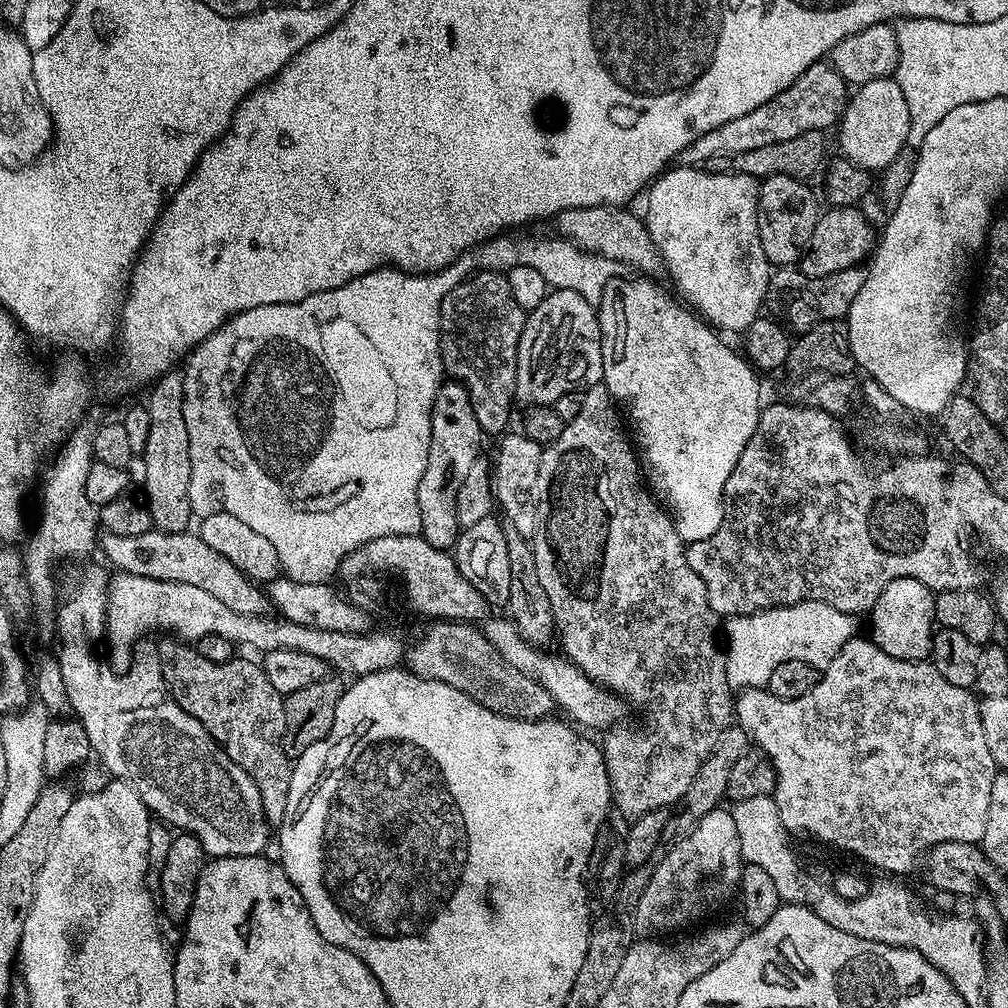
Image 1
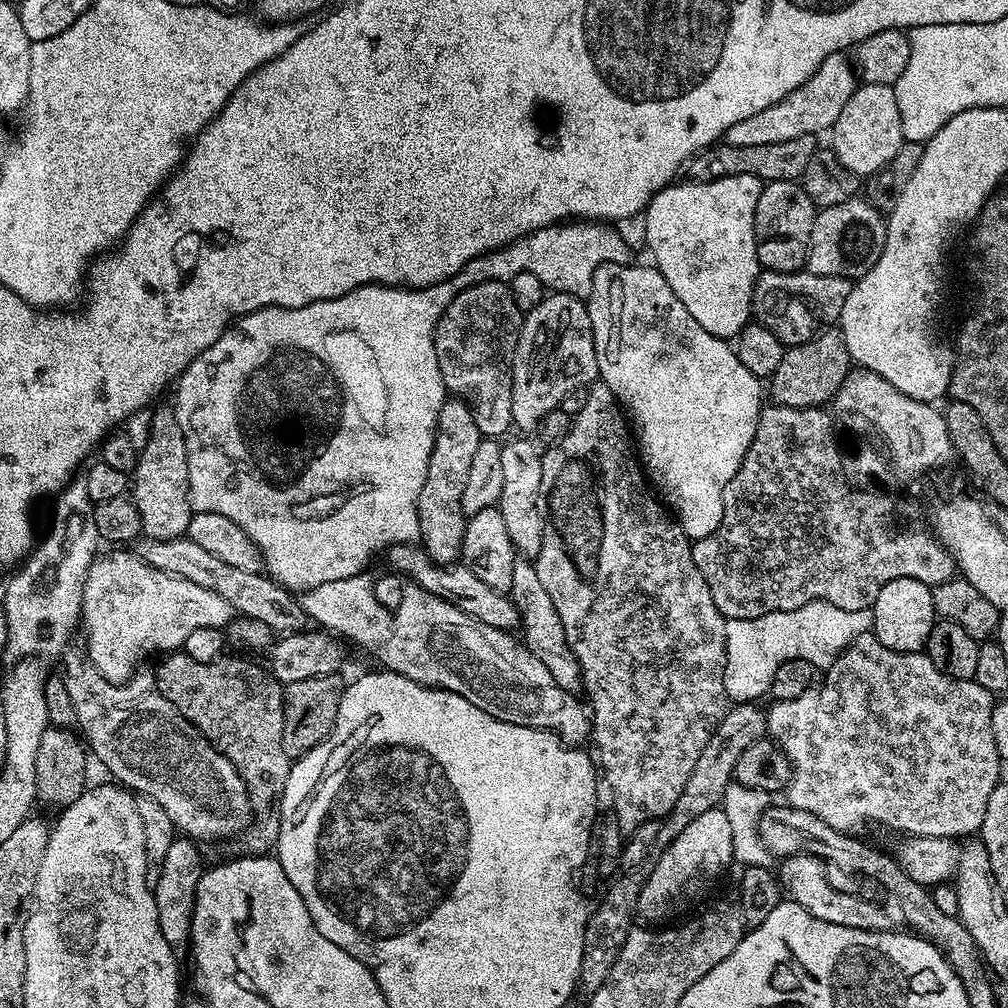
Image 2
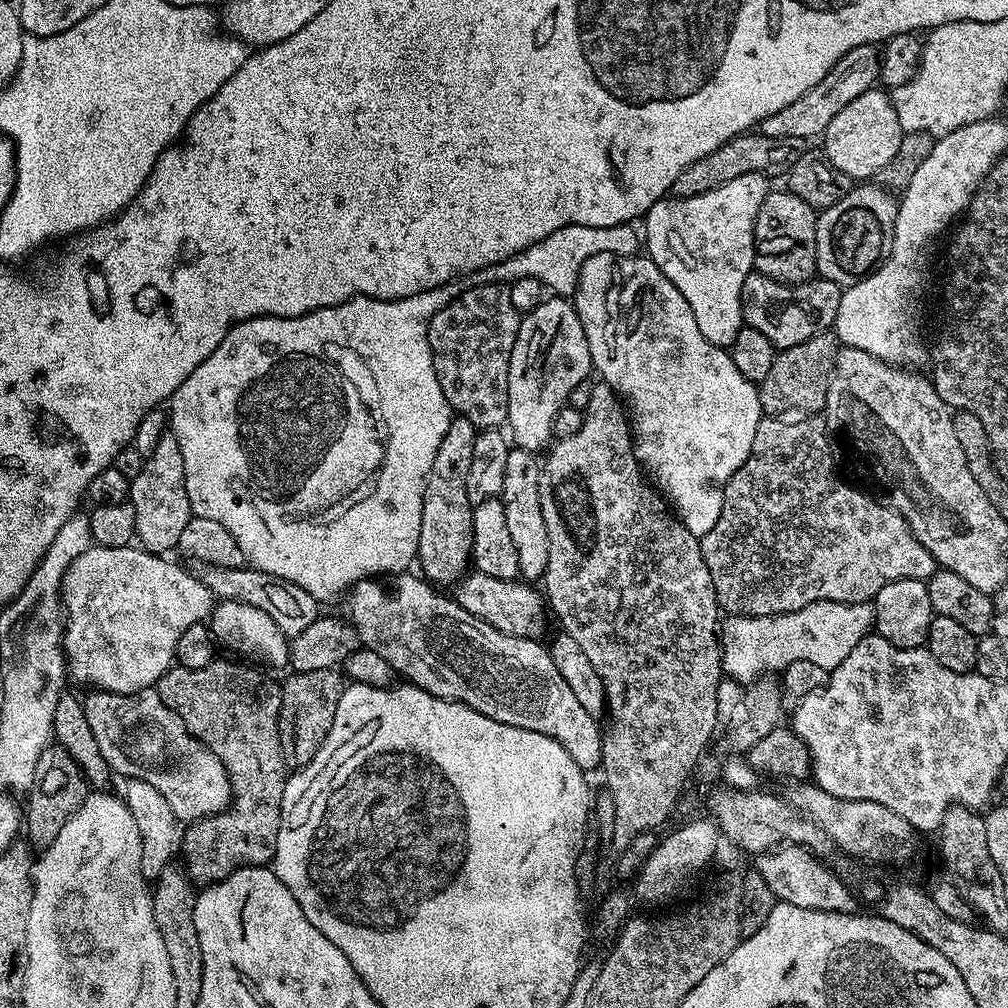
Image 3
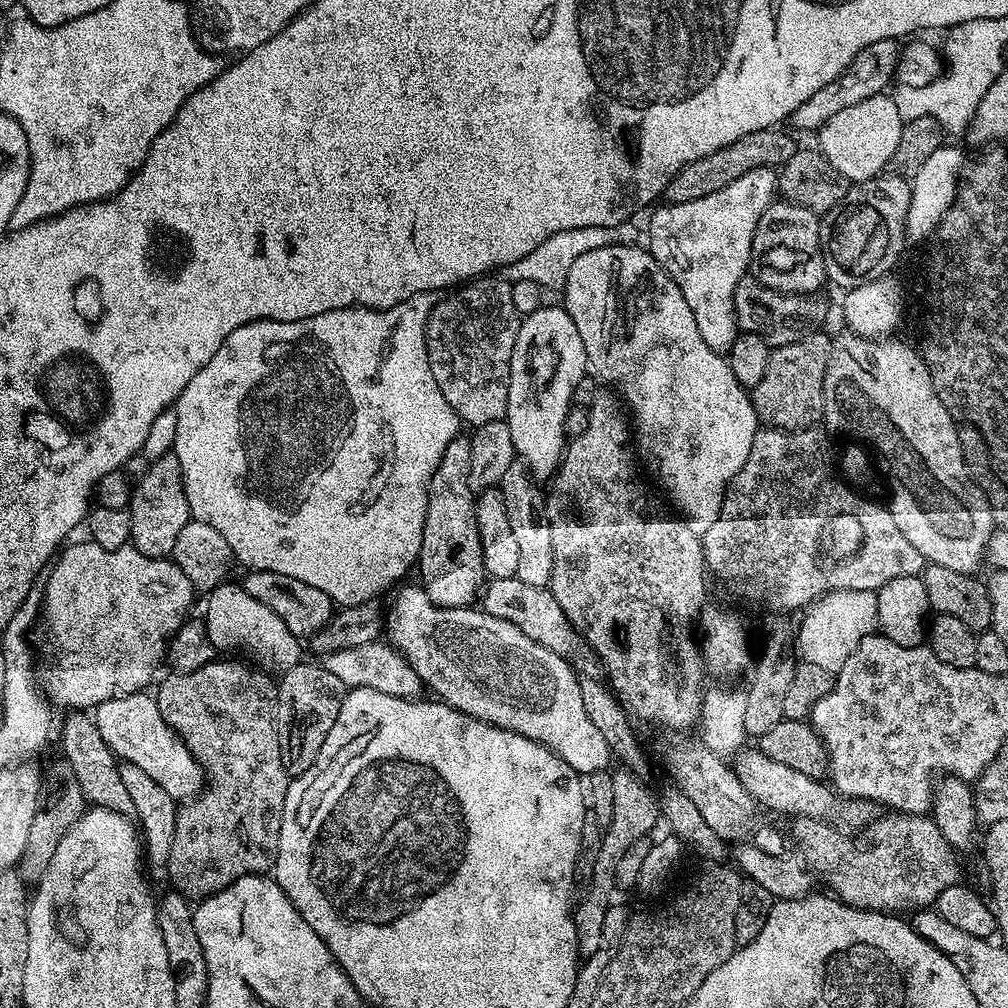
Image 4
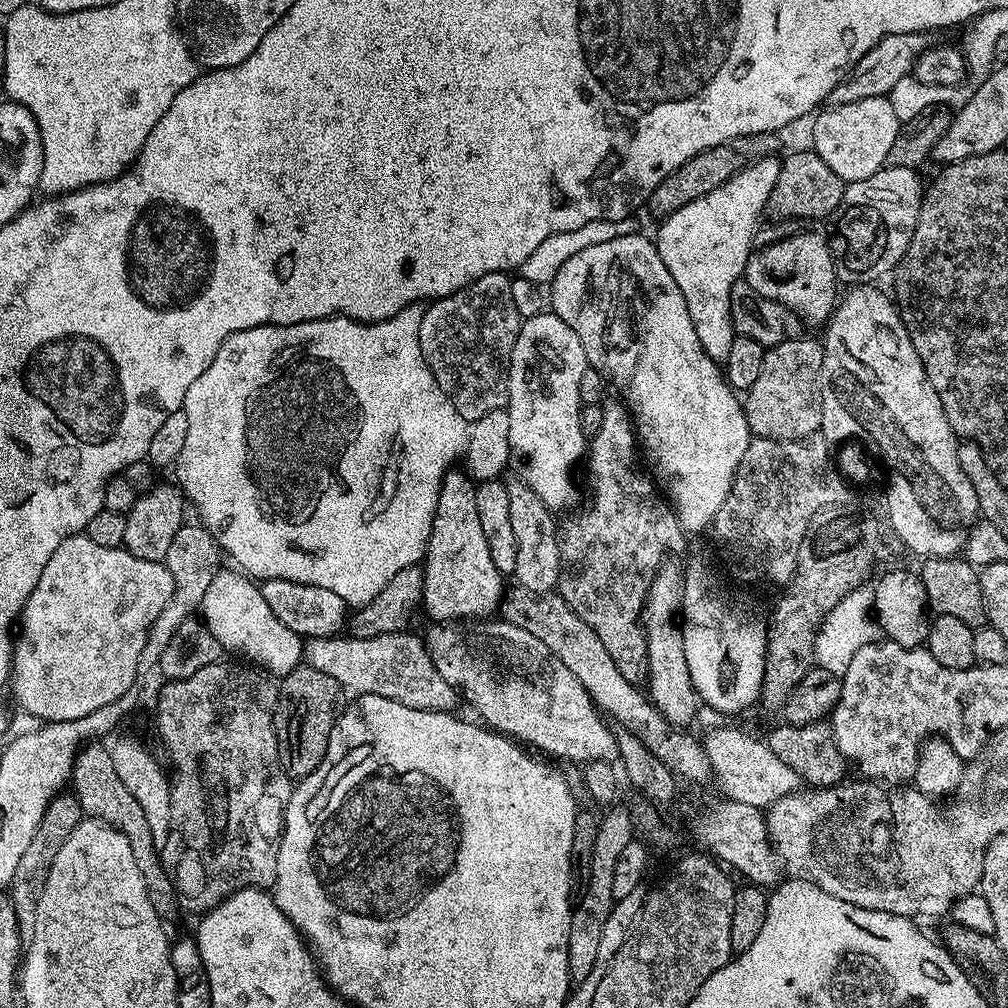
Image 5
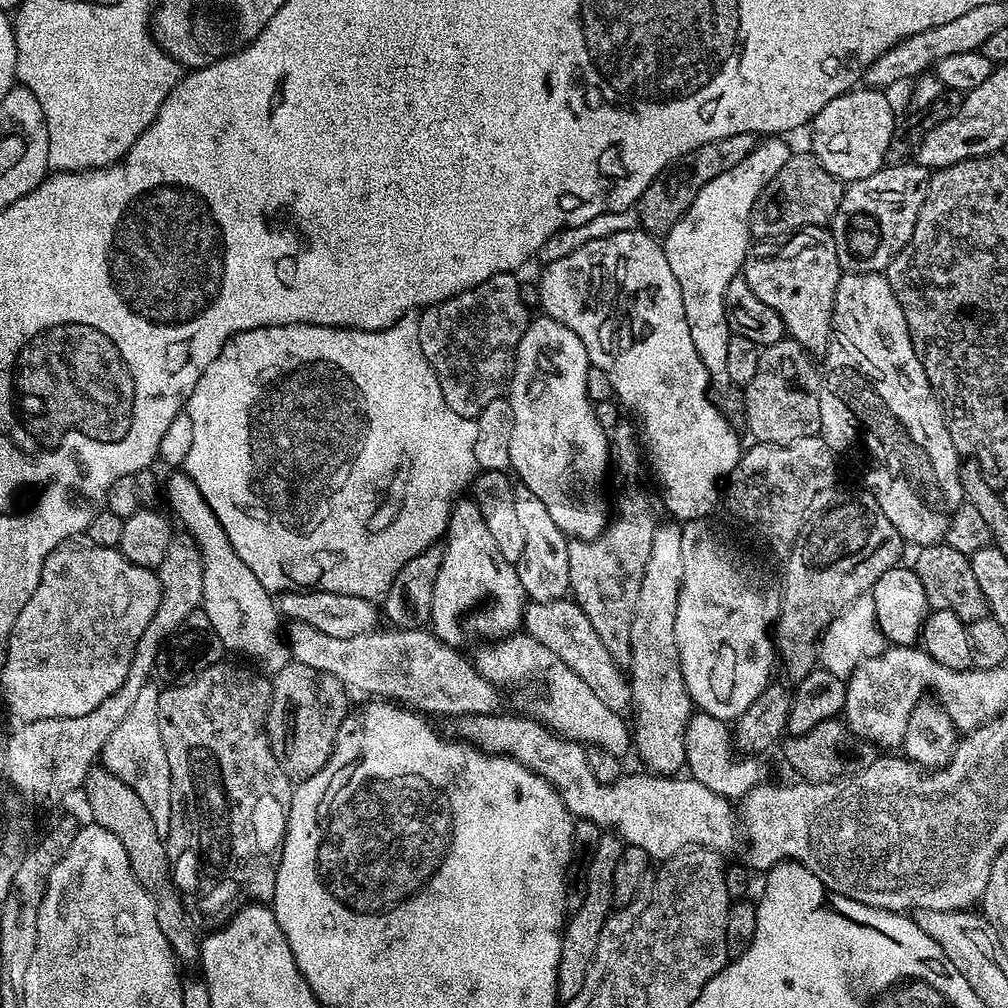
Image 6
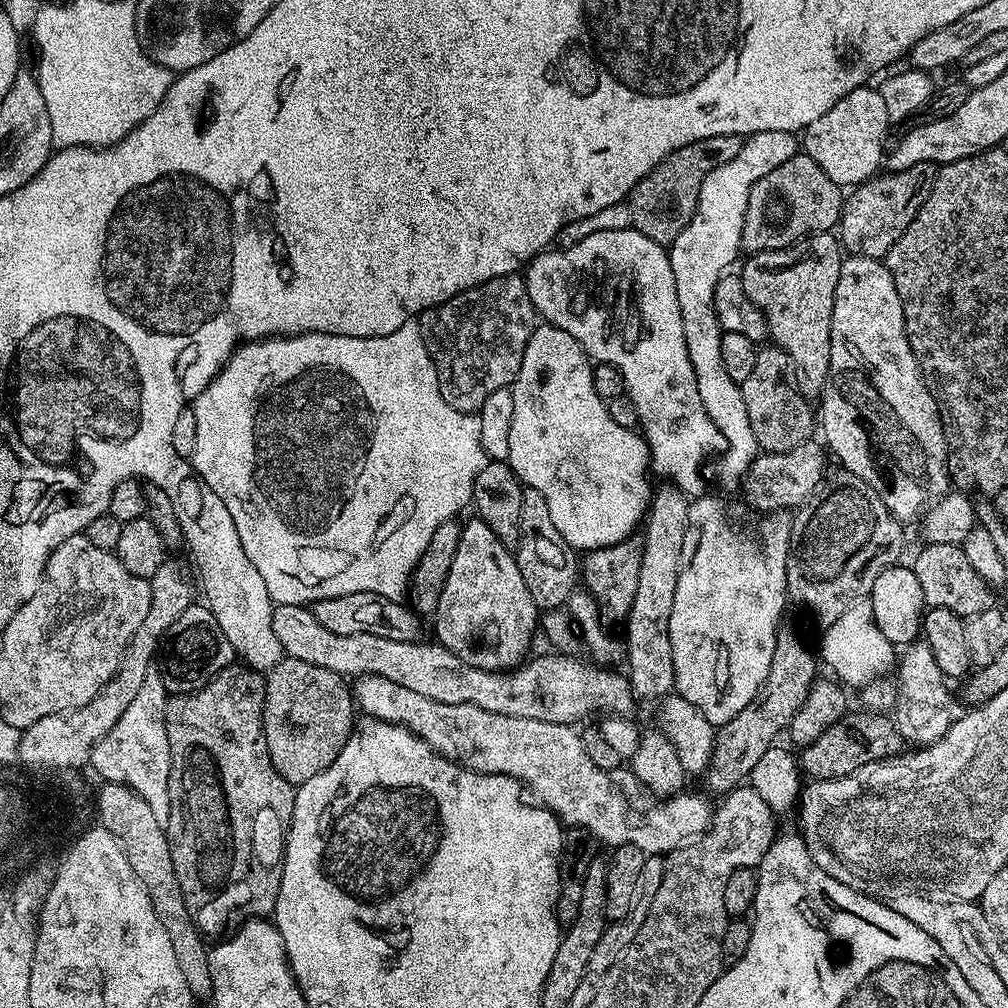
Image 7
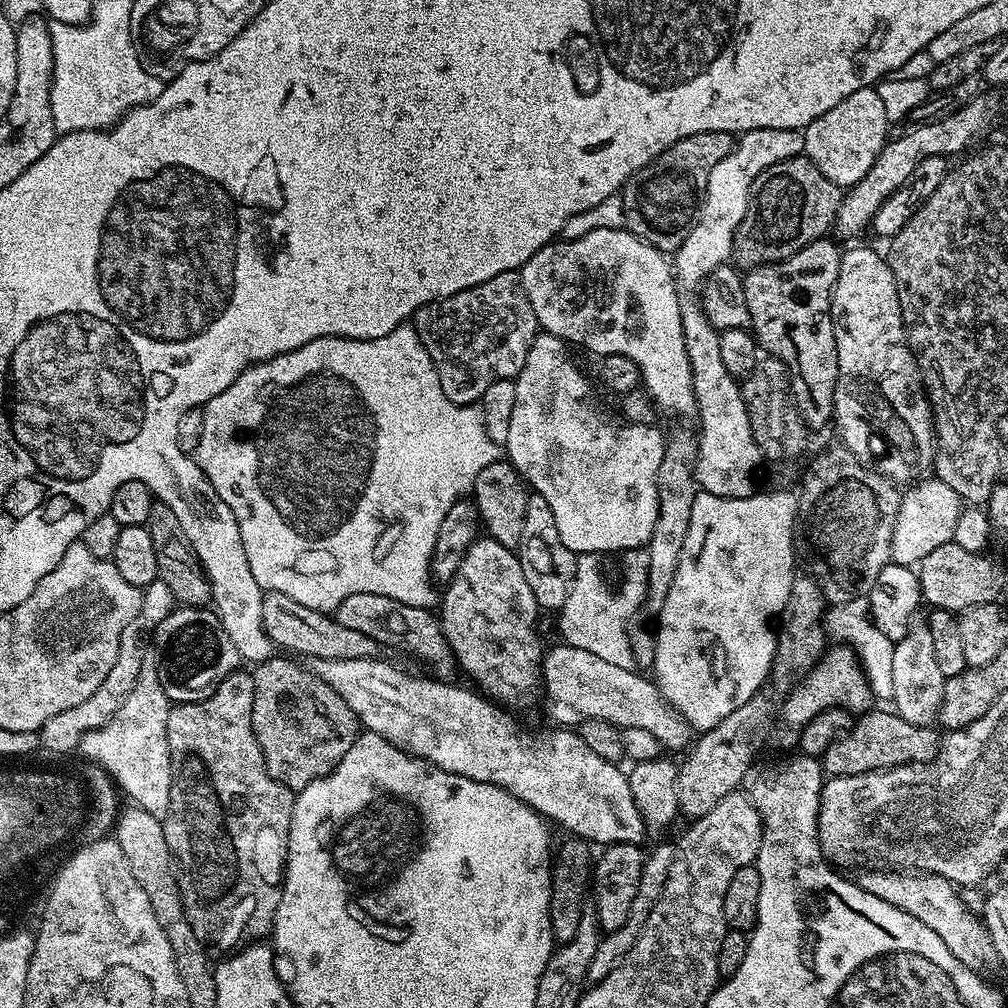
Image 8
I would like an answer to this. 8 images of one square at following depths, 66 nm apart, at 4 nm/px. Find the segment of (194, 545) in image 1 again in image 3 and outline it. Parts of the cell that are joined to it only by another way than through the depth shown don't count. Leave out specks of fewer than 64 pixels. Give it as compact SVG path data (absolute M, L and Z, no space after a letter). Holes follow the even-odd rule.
M209 564L199 569L198 575L200 581L212 592L213 597L244 602L246 606L254 606L265 614L270 614L270 618L278 622L280 629L289 638L306 630L306 626L310 626L310 622L314 622L322 612L316 597L302 590L302 586L294 586L294 582L283 580L274 574L266 574L251 566L220 568L216 564Z

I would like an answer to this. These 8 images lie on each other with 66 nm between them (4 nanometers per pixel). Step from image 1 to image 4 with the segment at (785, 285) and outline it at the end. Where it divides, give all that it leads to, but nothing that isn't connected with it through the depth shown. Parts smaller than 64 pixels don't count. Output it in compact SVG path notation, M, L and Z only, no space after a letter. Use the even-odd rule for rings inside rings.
M749 274L741 278L734 290L734 314L740 332L758 334L772 348L781 348L790 342L798 342L825 327L828 304L820 294L779 292L770 286L762 286L756 277Z

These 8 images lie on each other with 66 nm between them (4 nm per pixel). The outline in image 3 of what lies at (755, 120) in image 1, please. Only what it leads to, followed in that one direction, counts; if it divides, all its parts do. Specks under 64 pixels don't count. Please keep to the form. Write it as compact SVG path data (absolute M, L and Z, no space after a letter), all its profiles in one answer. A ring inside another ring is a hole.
M863 44L858 46L854 50L850 50L850 54L843 56L828 71L826 78L822 78L822 82L818 82L818 86L810 86L810 90L806 90L806 94L802 94L802 98L790 102L790 106L778 110L778 114L770 114L770 118L760 121L758 125L759 135L778 138L779 140L798 138L803 141L807 141L808 136L819 137L826 130L826 126L830 126L831 120L849 102L854 102L854 98L858 98L858 94L868 91L879 81L879 78L880 52L877 45Z

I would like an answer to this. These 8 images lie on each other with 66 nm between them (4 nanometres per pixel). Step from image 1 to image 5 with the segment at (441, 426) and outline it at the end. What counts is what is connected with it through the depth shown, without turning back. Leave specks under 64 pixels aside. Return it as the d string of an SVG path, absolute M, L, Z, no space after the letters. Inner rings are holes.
M449 470L444 475L444 480L440 484L440 493L438 494L438 506L434 510L434 526L430 534L430 542L428 543L428 551L422 561L424 570L424 598L422 601L423 611L428 611L428 620L432 622L476 622L481 618L492 618L497 615L498 609L503 601L506 591L505 573L498 570L498 566L494 566L494 558L490 558L490 545L486 542L486 534L482 534L482 522L478 518L478 502L476 501L476 489L474 481L467 471Z

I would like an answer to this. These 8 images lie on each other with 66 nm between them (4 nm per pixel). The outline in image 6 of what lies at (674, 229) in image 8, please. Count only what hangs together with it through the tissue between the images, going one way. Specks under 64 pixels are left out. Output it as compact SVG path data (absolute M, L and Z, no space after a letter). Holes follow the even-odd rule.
M757 133L730 134L730 138L718 138L714 142L706 142L706 146L698 146L690 150L681 160L677 160L672 167L666 169L642 194L638 211L640 214L640 228L657 237L663 237L686 214L686 210L698 198L698 190L710 182L710 178L718 178L718 174L726 174L730 166L738 166L746 154L755 150L758 143Z

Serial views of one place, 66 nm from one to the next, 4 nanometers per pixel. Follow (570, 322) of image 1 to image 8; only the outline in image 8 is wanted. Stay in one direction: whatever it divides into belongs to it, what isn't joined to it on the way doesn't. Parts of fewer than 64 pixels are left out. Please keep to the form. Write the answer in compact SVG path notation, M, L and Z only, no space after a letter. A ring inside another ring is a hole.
M541 331L530 346L530 354L526 354L526 366L516 377L516 393L514 394L514 414L510 414L510 434L506 434L506 442L503 447L508 451L506 459L508 463L514 465L524 478L524 483L535 495L546 498L550 511L554 513L554 523L558 526L558 535L562 537L562 542L570 551L577 554L601 554L600 552L620 552L627 553L629 550L640 550L645 547L654 534L654 522L658 522L658 466L662 466L662 454L666 443L665 433L660 433L656 426L646 424L631 424L623 419L615 418L608 412L603 412L596 405L596 400L592 397L592 388L588 385L586 377L580 373L578 365L572 361L569 345L565 341L552 336L546 331Z

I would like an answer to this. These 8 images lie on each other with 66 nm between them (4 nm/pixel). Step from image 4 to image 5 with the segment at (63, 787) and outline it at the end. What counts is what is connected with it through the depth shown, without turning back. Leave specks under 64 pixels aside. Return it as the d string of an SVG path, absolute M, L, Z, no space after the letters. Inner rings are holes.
M58 794L48 803L46 814L42 814L42 822L38 826L38 830L34 830L34 839L30 841L30 846L26 846L25 852L22 853L22 858L18 861L18 870L14 870L10 895L14 914L18 918L20 935L24 938L31 937L34 918L38 910L38 898L42 898L42 890L46 886L50 866L54 862L54 858L58 858L58 850L62 850L66 838L70 838L74 826L78 826L81 820L85 819L85 814L81 810L80 803L77 802L75 795L64 795Z

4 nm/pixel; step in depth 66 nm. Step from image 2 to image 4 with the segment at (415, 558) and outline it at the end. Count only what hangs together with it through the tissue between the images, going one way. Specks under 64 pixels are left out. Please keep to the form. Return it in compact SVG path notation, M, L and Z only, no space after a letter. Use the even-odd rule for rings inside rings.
M515 575L510 578L489 579L482 589L482 608L494 618L502 618L518 626L522 634L534 638L538 646L546 646L546 650L567 660L573 669L581 670L580 668L588 668L594 664L594 653L587 640L572 625L570 618L566 618L566 610L558 606L558 598L554 598L551 587L530 586Z

